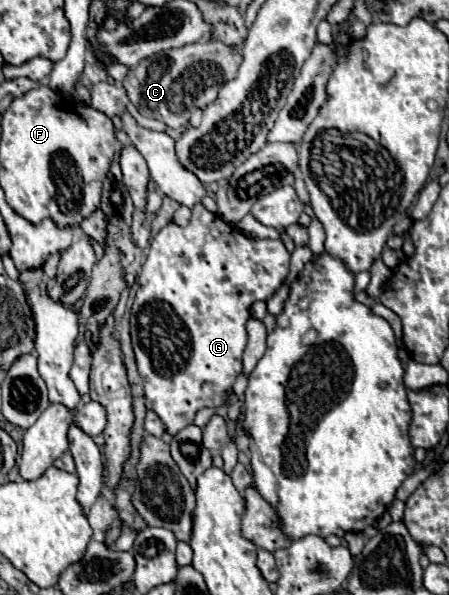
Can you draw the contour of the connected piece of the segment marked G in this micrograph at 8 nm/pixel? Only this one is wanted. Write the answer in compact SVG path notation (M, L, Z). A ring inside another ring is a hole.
M196 203L196 207L192 207L192 217L188 221L186 227L178 227L174 223L168 223L150 243L148 249L148 259L144 263L144 269L138 277L140 289L136 293L132 311L130 311L130 333L132 333L132 347L136 353L136 363L138 363L138 373L144 379L144 395L146 395L146 407L152 409L166 425L166 431L170 435L176 435L178 431L182 431L186 425L192 423L194 415L198 409L202 407L220 407L226 403L226 397L236 381L236 377L242 371L242 351L246 347L248 341L248 331L246 331L246 323L250 321L250 307L254 301L268 301L274 297L274 293L280 289L282 281L288 275L288 263L290 263L290 253L284 247L282 241L272 241L272 239L250 239L246 237L242 231L226 225L216 213L210 213L202 203Z

